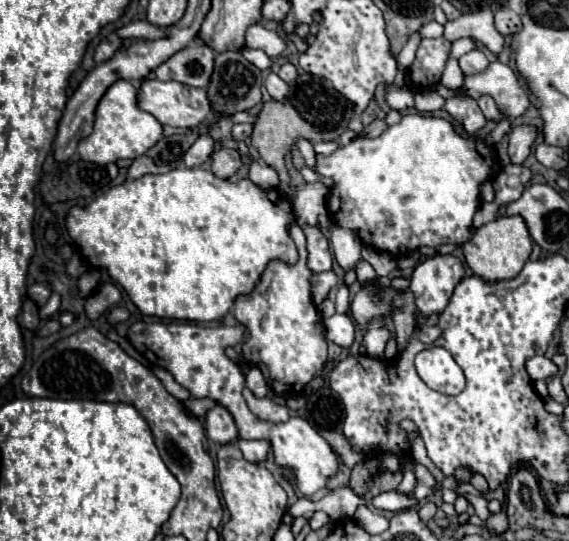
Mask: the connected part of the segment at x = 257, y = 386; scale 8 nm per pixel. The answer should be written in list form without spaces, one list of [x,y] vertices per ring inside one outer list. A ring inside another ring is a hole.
[[[251,368],[249,374],[247,374],[247,388],[257,396],[257,398],[267,398],[269,396],[269,386],[261,374],[261,370],[257,368]]]

